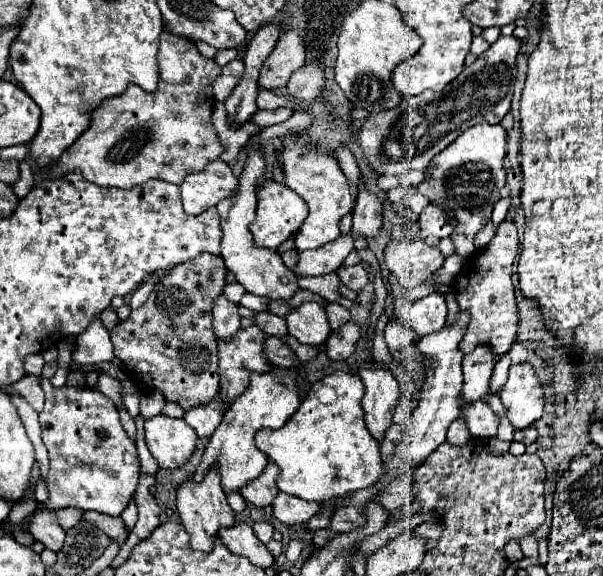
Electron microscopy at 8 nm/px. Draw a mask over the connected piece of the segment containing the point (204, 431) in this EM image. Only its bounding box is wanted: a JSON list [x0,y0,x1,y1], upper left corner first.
[184,399,224,438]

